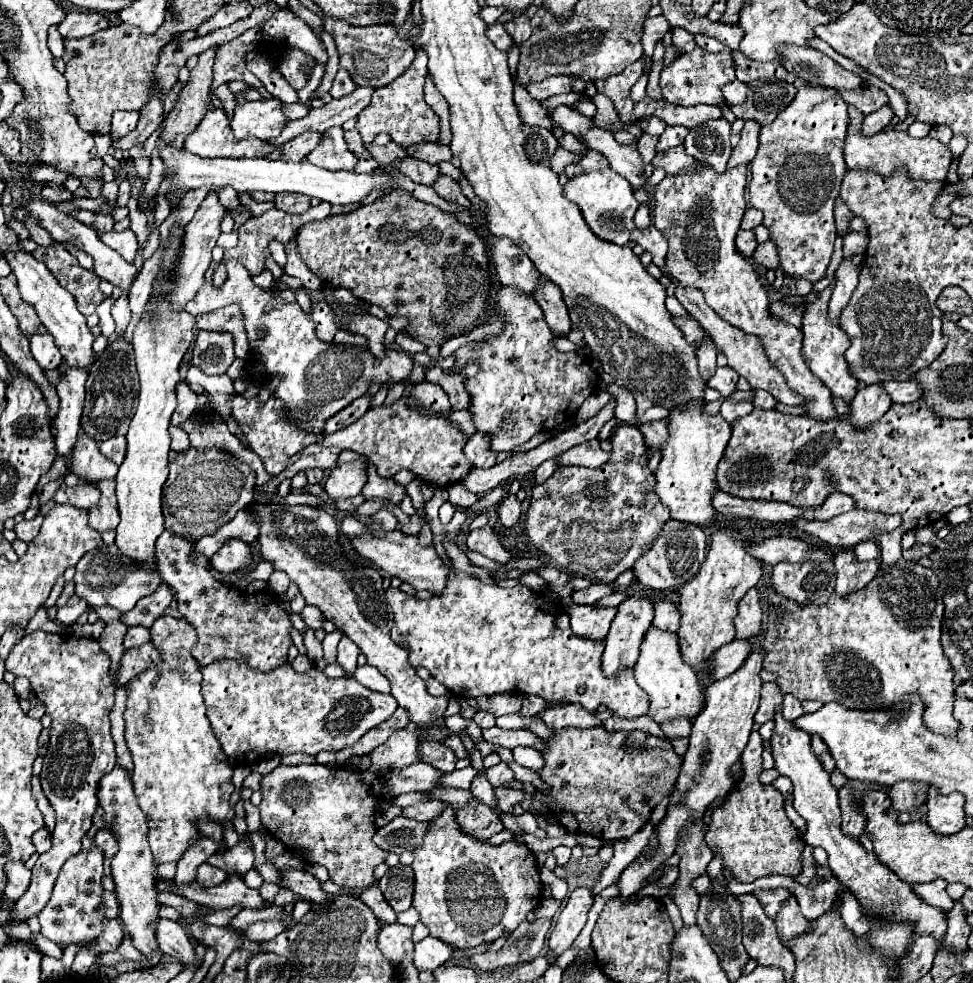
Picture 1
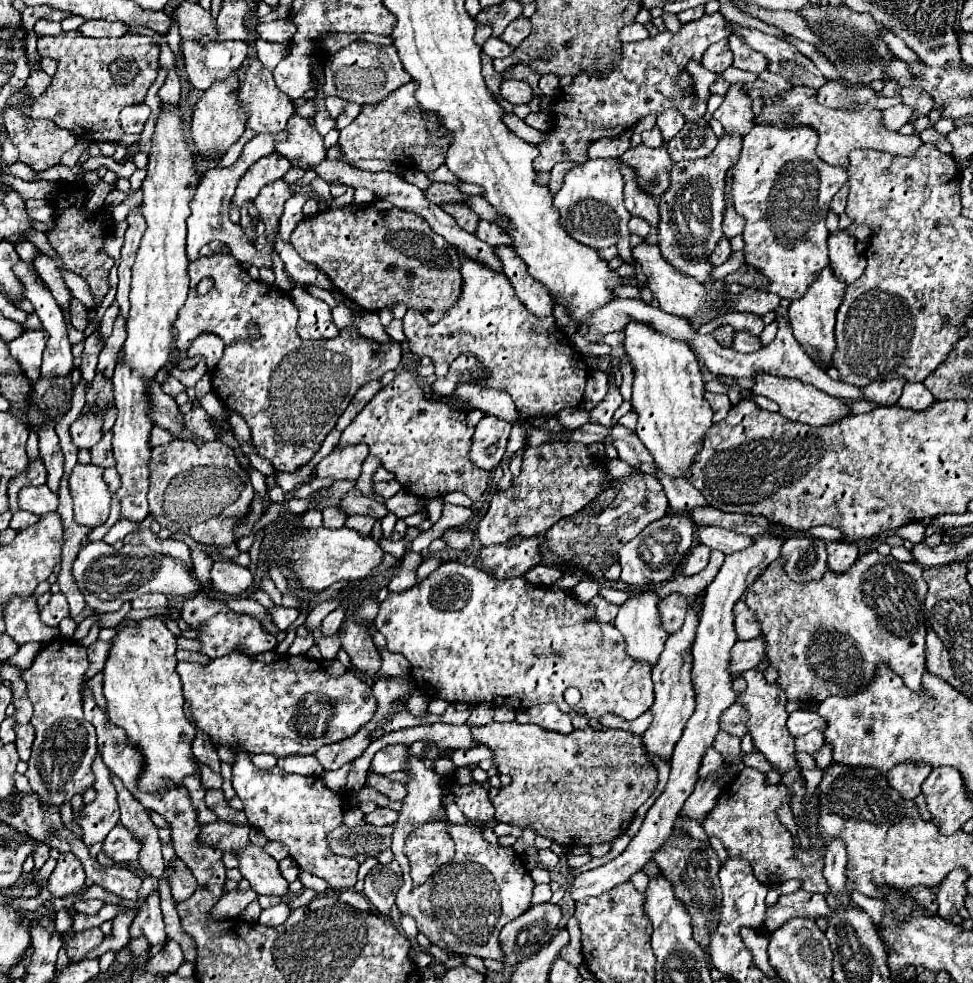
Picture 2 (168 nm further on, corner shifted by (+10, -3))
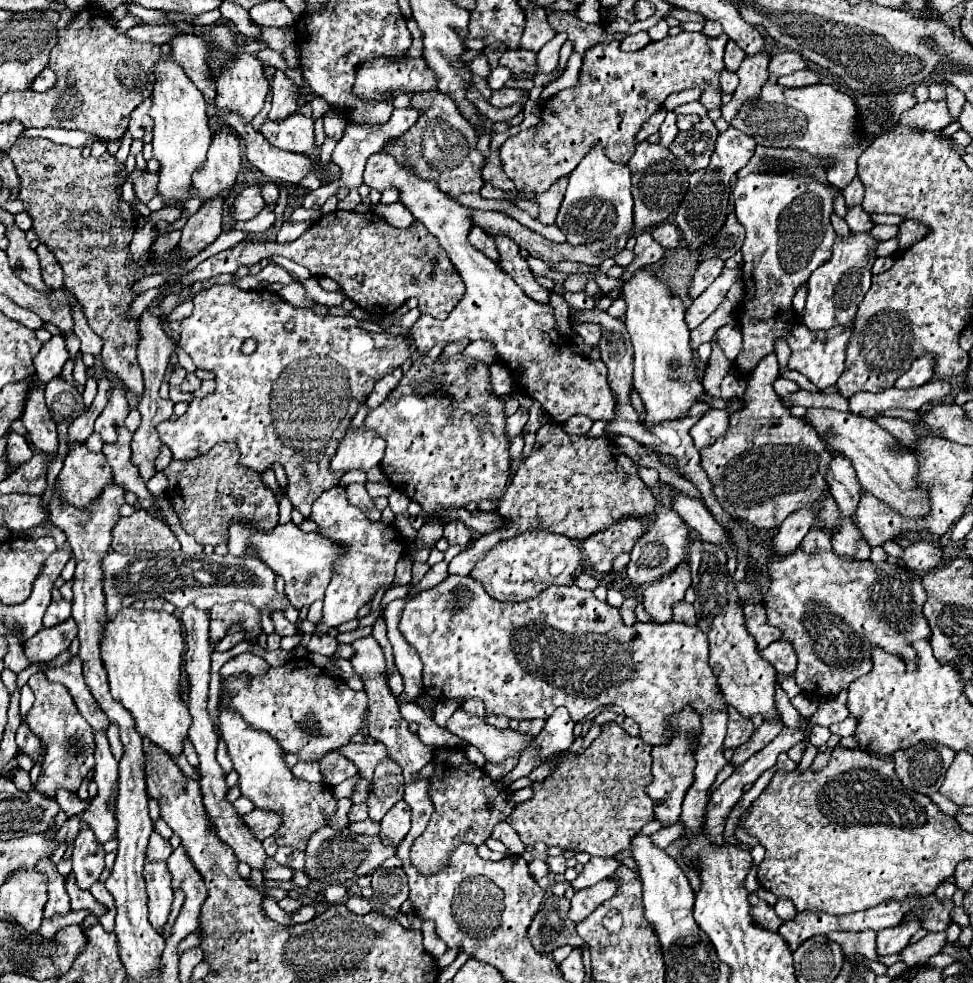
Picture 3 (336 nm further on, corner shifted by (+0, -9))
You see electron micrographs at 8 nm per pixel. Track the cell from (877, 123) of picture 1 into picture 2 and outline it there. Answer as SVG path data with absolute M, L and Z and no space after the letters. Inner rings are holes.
M897 104L897 106L891 106L887 110L883 110L883 120L881 124L887 128L887 130L899 130L911 116L913 108L909 106L903 106L903 104Z

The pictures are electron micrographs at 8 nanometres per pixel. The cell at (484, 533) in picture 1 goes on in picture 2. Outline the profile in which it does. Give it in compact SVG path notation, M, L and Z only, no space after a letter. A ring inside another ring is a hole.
M451 528L443 534L445 542L451 546L451 548L459 548L459 550L467 550L473 546L473 532L471 530L457 530L457 528Z

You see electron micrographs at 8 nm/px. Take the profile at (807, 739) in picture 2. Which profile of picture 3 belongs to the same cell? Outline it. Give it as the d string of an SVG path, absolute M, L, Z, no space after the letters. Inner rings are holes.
M813 726L811 736L809 736L809 742L811 742L813 746L825 746L825 744L827 744L827 740L829 740L829 736L831 736L829 728L823 728L823 726Z

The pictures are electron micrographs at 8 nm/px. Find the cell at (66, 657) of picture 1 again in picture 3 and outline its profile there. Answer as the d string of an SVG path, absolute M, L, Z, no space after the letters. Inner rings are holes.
M37 672L29 678L29 688L35 694L35 704L27 714L27 726L31 728L33 734L37 734L39 738L43 738L45 742L45 758L43 758L43 770L41 770L41 778L39 784L35 788L39 788L41 792L47 792L49 796L55 796L57 788L67 788L71 792L75 792L81 784L81 780L87 776L87 772L95 766L93 760L93 750L95 750L95 742L93 742L93 728L87 724L87 720L77 712L75 702L71 698L71 694L67 692L67 688L63 688L63 684L53 684L47 680L47 676L43 672Z

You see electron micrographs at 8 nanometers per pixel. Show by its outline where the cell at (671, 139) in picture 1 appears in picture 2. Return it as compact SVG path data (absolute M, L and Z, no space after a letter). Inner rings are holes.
M667 110L665 114L661 114L657 118L657 128L661 130L665 142L669 142L683 128L683 124L685 124L685 120L677 110Z

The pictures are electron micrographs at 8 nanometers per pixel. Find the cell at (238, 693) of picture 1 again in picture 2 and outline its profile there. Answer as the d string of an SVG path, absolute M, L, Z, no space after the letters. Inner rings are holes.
M233 652L209 662L207 666L197 662L179 662L177 674L181 676L183 696L189 702L195 726L211 738L215 750L223 746L253 754L273 754L277 758L293 754L315 754L325 744L353 736L365 722L373 718L377 708L377 698L365 680L353 672L345 672L343 676L333 678L325 674L321 662L309 660L307 656L281 656L275 666L267 666L265 662L253 660L241 652Z

